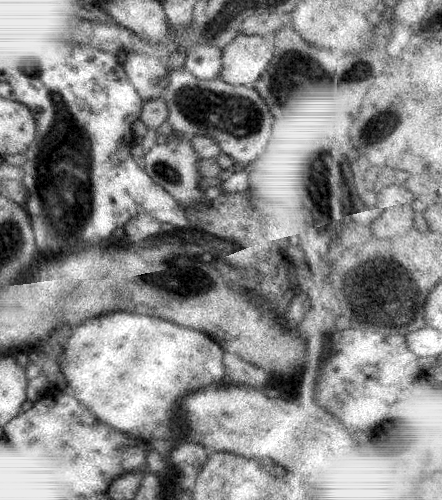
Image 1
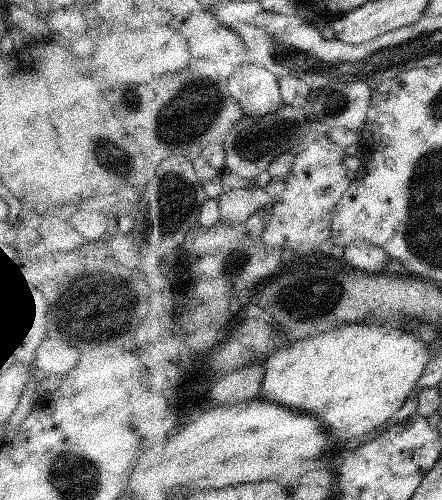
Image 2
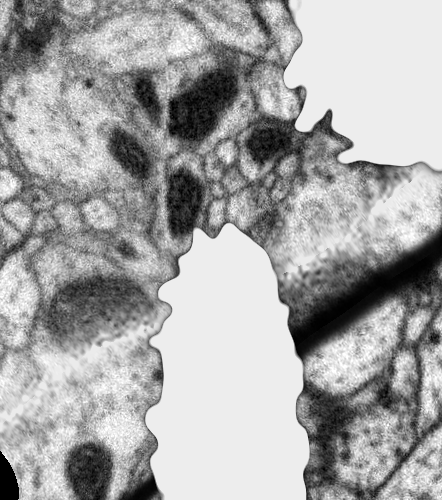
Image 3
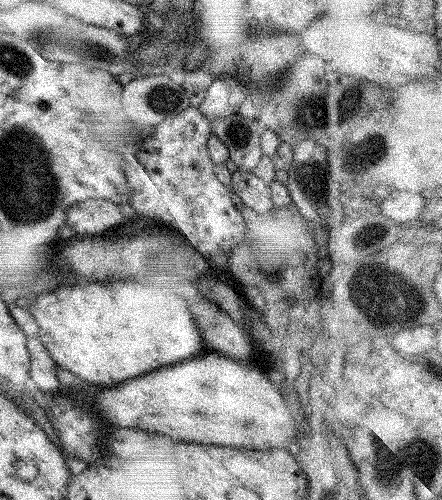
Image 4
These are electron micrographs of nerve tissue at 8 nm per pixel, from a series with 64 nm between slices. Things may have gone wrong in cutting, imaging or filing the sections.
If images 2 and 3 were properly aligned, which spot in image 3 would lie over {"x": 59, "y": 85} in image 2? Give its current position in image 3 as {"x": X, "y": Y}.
{"x": 67, "y": 67}

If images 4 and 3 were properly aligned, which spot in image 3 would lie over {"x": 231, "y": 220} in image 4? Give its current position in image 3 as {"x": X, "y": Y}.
{"x": 271, "y": 248}

